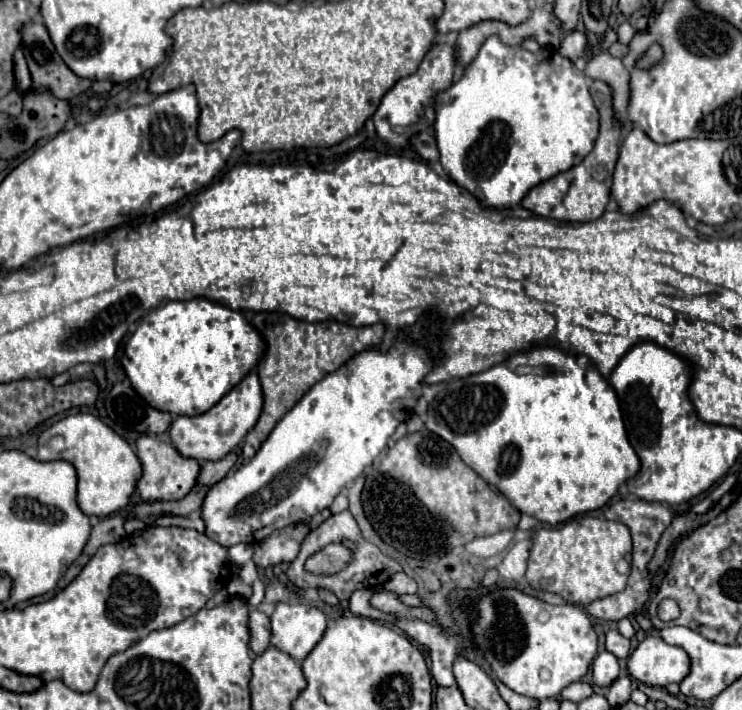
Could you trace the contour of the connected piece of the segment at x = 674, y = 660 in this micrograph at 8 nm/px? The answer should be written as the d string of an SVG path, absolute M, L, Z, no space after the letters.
M646 635L628 657L628 673L644 685L666 687L680 683L690 673L690 657L684 649L668 645L662 637Z

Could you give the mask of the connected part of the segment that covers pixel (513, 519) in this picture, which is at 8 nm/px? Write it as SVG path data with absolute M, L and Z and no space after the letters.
M428 429L404 435L392 449L386 451L380 465L366 475L362 507L370 525L376 529L376 533L380 533L384 543L392 545L406 557L422 561L438 561L454 547L462 547L476 537L494 535L504 529L516 531L520 521L520 511L498 489L474 473L448 441Z

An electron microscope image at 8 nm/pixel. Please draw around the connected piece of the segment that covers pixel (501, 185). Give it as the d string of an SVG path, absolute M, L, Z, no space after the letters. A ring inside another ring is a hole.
M492 35L484 41L484 45L480 47L478 55L474 57L474 61L464 69L462 77L452 83L448 89L436 93L436 99L434 99L434 107L436 107L436 119L434 119L434 139L436 139L436 145L438 145L438 151L440 151L440 163L444 167L444 171L448 173L448 177L460 185L460 187L468 187L468 191L476 197L480 197L482 193L482 205L488 205L488 207L514 207L522 201L522 197L532 189L536 187L538 183L562 173L562 171L568 171L570 167L578 165L594 147L596 143L596 137L598 137L598 111L594 107L594 101L590 97L590 91L588 91L588 83L586 83L586 75L584 71L576 69L574 63L570 59L564 59L556 49L550 49L550 47L542 47L538 49L536 53L530 53L528 49L524 49L522 45L506 45L500 41L500 37ZM498 155L504 155L504 159L500 161Z

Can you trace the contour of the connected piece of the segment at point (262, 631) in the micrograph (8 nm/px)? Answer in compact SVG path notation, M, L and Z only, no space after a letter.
M250 609L250 613L248 613L248 631L250 631L248 647L254 655L268 649L268 645L270 645L270 619L262 611Z

